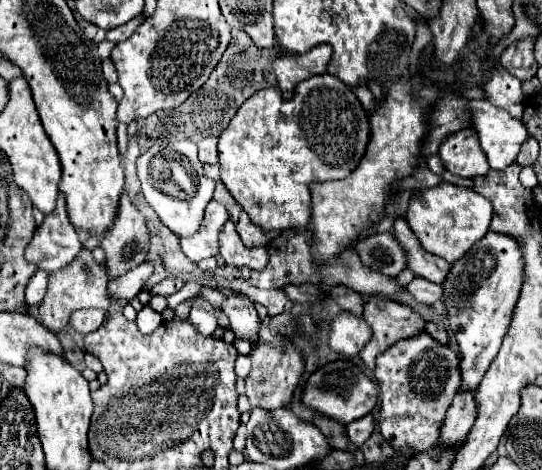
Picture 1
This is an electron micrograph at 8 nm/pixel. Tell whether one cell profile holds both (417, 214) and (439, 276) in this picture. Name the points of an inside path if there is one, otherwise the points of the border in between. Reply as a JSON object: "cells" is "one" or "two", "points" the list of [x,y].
{"cells":"two","points":[[405,218],[412,233],[418,238],[420,245],[428,253],[442,257],[442,259],[451,264]]}

